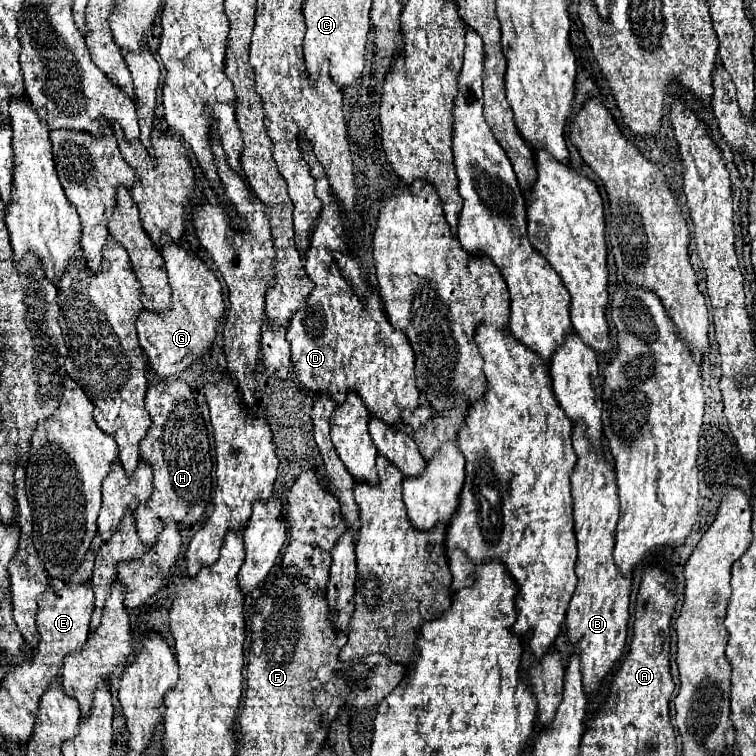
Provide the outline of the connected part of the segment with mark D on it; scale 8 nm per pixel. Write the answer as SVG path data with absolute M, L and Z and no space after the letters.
M304 139L302 153L316 179L316 197L322 201L322 213L318 225L314 227L310 249L306 253L308 259L304 263L304 269L316 287L306 299L306 309L292 317L286 333L286 339L292 345L294 373L306 389L328 395L338 405L346 401L350 391L356 391L372 417L382 419L386 425L398 425L406 409L412 411L418 407L420 393L416 389L412 347L406 335L388 323L376 291L368 291L366 303L360 303L360 297L354 295L354 289L342 277L332 257L332 251L346 249L338 201L336 209L330 209L328 177L322 173L323 168L310 143Z

